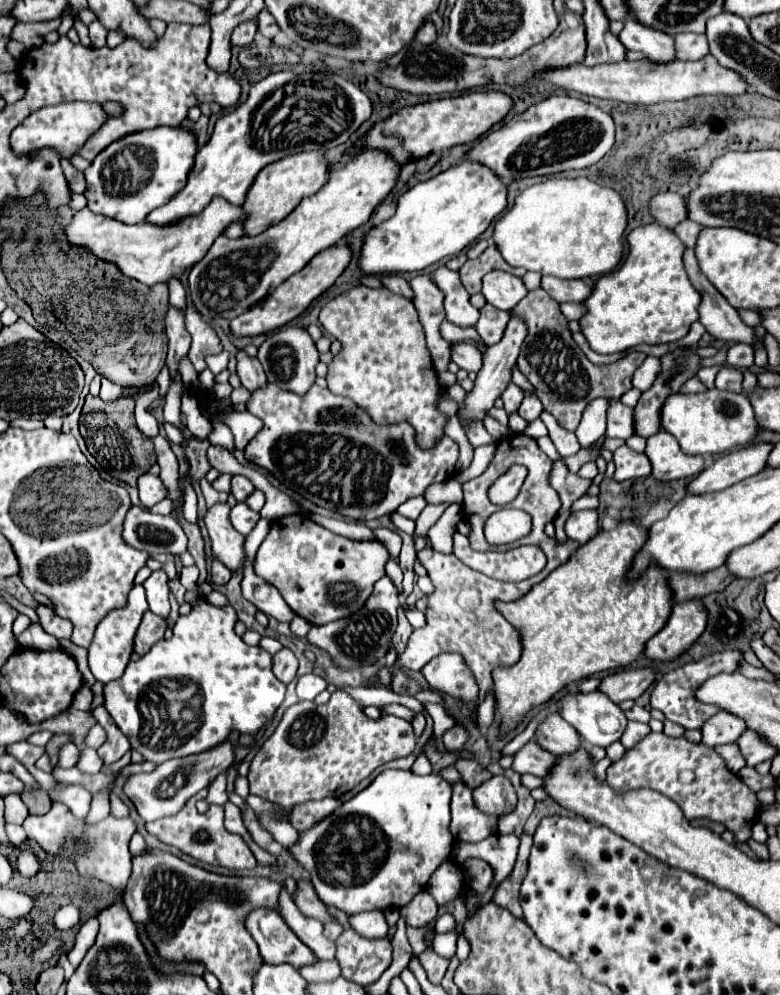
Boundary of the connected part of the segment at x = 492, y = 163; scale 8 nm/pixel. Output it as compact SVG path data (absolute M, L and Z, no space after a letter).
M550 96L526 112L516 114L502 128L492 130L474 148L466 152L466 160L488 166L500 180L548 176L564 170L580 170L596 164L614 144L614 122L600 108L570 98Z

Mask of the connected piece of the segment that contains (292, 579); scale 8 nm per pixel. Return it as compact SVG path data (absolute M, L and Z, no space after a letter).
M292 514L292 516L272 520L270 532L256 554L254 570L258 576L262 576L266 582L270 582L272 586L280 590L282 598L298 616L302 616L310 624L320 626L320 624L328 624L344 616L350 616L352 612L358 612L360 606L364 606L364 602L372 594L372 586L382 576L386 576L384 566L388 560L390 560L390 554L386 546L378 540L366 540L366 542L350 540L350 538L344 538L326 530L324 526L312 522L306 516Z

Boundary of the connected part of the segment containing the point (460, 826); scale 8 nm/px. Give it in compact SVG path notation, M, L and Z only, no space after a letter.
M458 782L452 788L452 822L450 822L450 832L454 834L456 840L468 840L468 842L478 842L492 832L496 832L498 820L474 804L472 790Z

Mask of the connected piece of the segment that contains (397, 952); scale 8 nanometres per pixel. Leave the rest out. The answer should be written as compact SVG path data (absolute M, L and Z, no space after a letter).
M400 918L400 922L396 926L398 926L396 934L390 938L392 948L394 948L394 960L392 960L390 968L384 972L384 976L388 976L388 978L398 976L402 972L402 968L408 966L410 952L412 952L410 944L408 944L408 938L406 938L406 922L404 922L404 918Z

